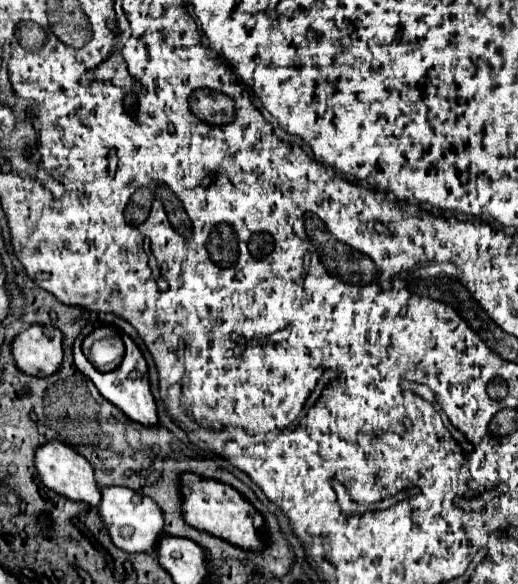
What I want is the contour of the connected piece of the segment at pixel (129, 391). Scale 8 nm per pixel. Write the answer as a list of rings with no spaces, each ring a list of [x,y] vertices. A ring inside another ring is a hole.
[[[86,324],[86,326],[82,328],[82,332],[78,334],[78,338],[74,340],[72,352],[74,352],[74,364],[76,364],[76,368],[78,368],[84,376],[88,376],[88,378],[96,384],[98,392],[100,392],[106,400],[110,400],[112,404],[116,404],[130,420],[136,420],[136,422],[148,424],[148,426],[150,426],[150,424],[156,424],[156,422],[158,422],[158,418],[156,418],[156,404],[154,404],[154,398],[152,398],[152,394],[150,394],[150,384],[148,384],[148,378],[146,378],[146,362],[144,362],[144,358],[142,358],[140,348],[130,340],[128,334],[124,334],[122,340],[124,340],[124,344],[126,344],[126,354],[124,354],[122,364],[120,364],[116,370],[112,370],[112,372],[100,374],[100,372],[98,372],[96,368],[92,368],[92,364],[84,358],[82,348],[80,348],[82,340],[84,340],[92,330],[94,330],[94,326],[92,326],[92,324]],[[132,372],[140,372],[142,376],[140,376],[140,378],[130,378]]]

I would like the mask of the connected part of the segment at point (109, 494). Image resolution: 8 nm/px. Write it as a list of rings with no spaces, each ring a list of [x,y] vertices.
[[[102,486],[100,488],[102,500],[98,504],[98,516],[104,524],[104,528],[108,530],[112,542],[126,550],[126,552],[150,552],[156,546],[156,540],[160,540],[162,532],[162,512],[160,508],[154,504],[154,500],[150,500],[148,496],[134,492],[130,488],[124,486]]]

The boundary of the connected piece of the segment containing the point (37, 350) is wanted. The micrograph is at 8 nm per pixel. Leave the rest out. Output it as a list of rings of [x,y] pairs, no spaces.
[[[28,326],[10,346],[16,366],[30,376],[50,376],[60,368],[62,338],[62,332],[54,326]]]

